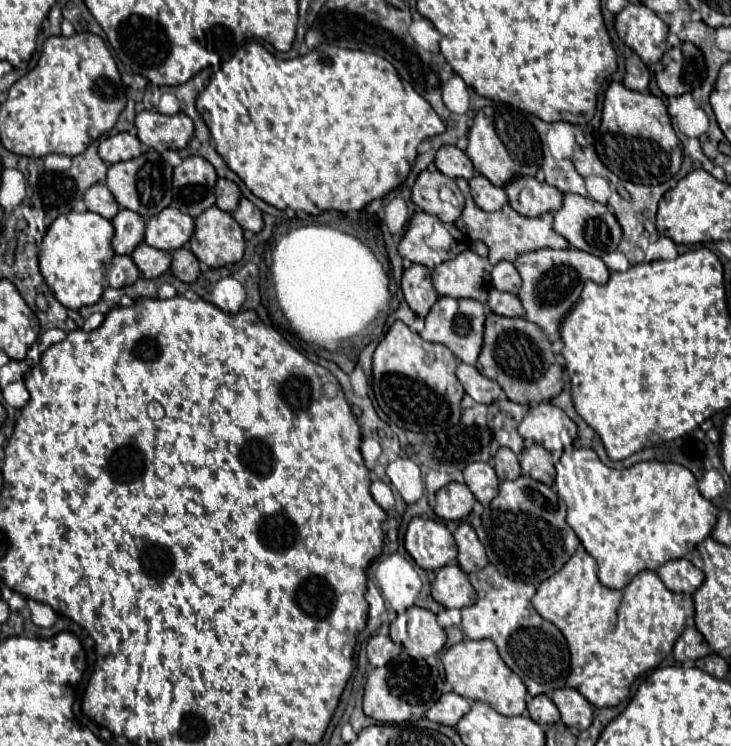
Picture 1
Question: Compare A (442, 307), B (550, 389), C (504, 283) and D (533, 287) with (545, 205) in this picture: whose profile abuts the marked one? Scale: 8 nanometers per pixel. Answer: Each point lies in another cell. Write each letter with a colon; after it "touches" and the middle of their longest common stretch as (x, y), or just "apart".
A: apart
B: apart
C: apart
D: apart

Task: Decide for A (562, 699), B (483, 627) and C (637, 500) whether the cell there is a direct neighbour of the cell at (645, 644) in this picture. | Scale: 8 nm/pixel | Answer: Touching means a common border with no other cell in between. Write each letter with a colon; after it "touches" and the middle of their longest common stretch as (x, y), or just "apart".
A: touches (581, 695)
B: touches (557, 629)
C: touches (597, 571)

